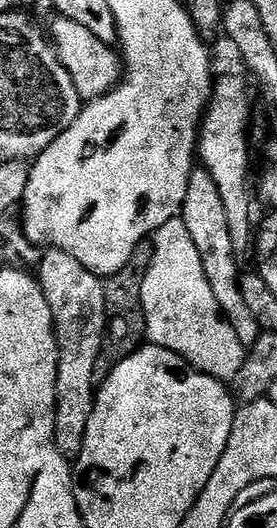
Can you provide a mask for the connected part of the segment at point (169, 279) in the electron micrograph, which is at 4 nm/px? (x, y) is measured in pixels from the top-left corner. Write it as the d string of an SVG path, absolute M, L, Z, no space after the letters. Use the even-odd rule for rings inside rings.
M182 218L165 222L165 226L158 228L153 243L155 249L151 255L151 265L141 286L146 339L165 350L176 352L192 368L209 374L215 380L234 381L235 375L247 360L248 349L244 348L241 338L237 338L237 330L233 330L233 326L220 312L217 298L213 298L213 286L209 286L209 278L205 278L205 266L201 254L197 246L193 246L193 238L189 238L189 230L185 230L185 222Z

